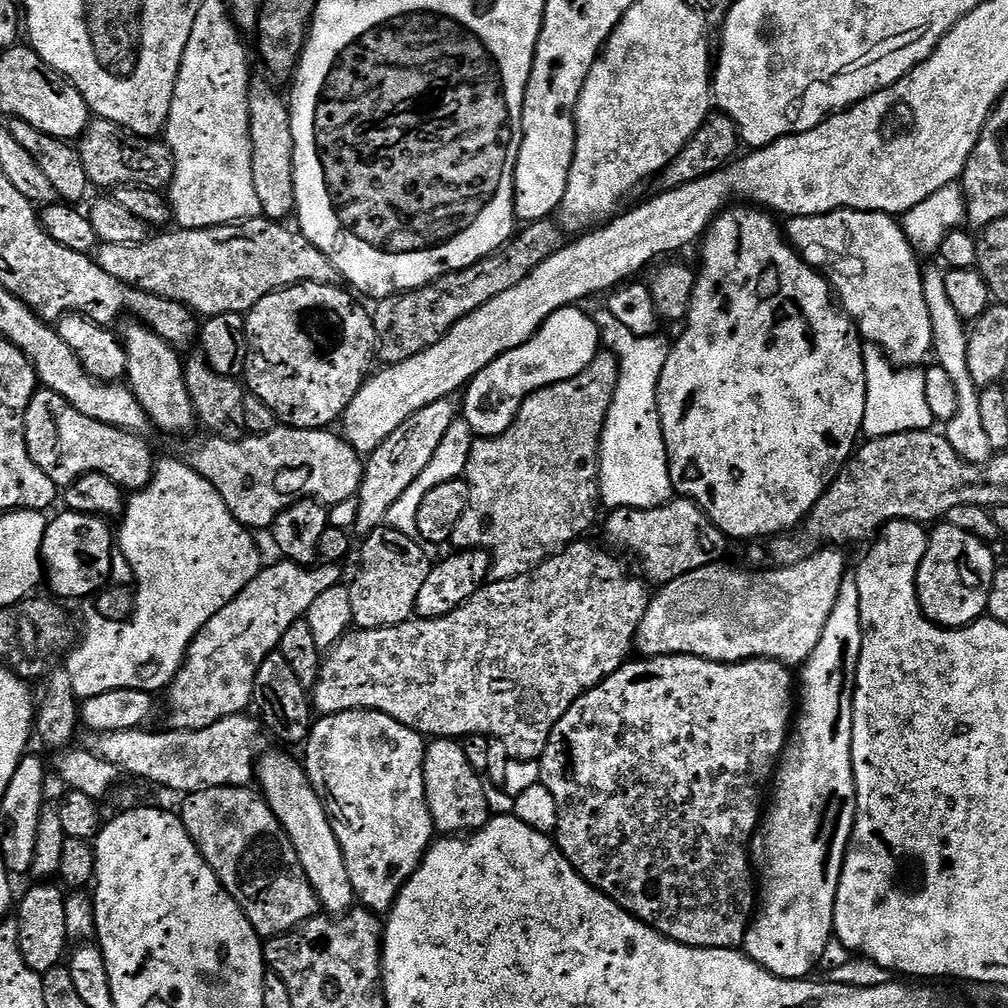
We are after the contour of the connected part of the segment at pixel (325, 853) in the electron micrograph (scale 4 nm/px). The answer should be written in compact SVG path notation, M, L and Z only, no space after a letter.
M264 754L255 762L254 776L257 781L260 779L263 799L272 812L271 819L280 823L288 836L303 871L300 871L303 879L311 885L319 907L328 914L347 913L352 900L354 904L354 893L346 874L342 849L332 833L332 821L328 819L323 804L317 800L316 793L309 788L303 771L292 772L291 766L280 757Z

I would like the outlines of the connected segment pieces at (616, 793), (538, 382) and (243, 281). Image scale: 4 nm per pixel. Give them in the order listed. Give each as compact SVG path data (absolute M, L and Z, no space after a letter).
M654 656L637 661L637 664L625 663L596 687L579 696L570 710L566 710L566 714L562 714L560 721L552 727L548 743L538 757L539 783L553 796L556 807L555 847L566 861L567 867L589 889L607 896L622 911L629 912L640 923L659 932L665 940L673 940L675 944L685 944L691 948L736 948L743 941L750 924L749 913L744 913L744 887L748 884L750 872L746 863L746 837L755 833L762 819L762 808L759 808L760 787L769 783L774 765L779 761L790 735L790 721L794 716L793 673L791 676L788 673L791 671L775 660L716 664L712 660L700 660L696 656Z
M579 307L554 313L522 346L494 358L463 389L462 420L477 437L501 436L512 425L520 404L538 390L561 384L586 370L598 355L596 328Z
M256 219L224 224L221 228L180 228L165 236L153 235L141 244L100 244L94 252L94 263L110 274L110 278L139 292L191 308L200 318L228 316L232 312L247 314L263 296L280 288L291 288L293 284L326 284L333 279L334 270L328 260L303 236L284 228L288 226L283 223Z

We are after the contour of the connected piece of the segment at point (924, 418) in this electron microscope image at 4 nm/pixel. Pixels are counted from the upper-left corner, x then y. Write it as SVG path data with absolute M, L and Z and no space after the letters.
M882 358L867 364L862 404L862 430L867 439L896 433L929 431L933 427L936 419L927 406L927 381L912 372L915 371L893 368L889 361Z

